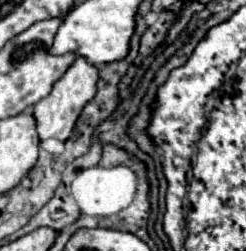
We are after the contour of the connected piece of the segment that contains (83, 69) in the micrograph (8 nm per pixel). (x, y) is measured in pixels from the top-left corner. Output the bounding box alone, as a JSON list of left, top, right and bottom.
[34,56,98,142]

